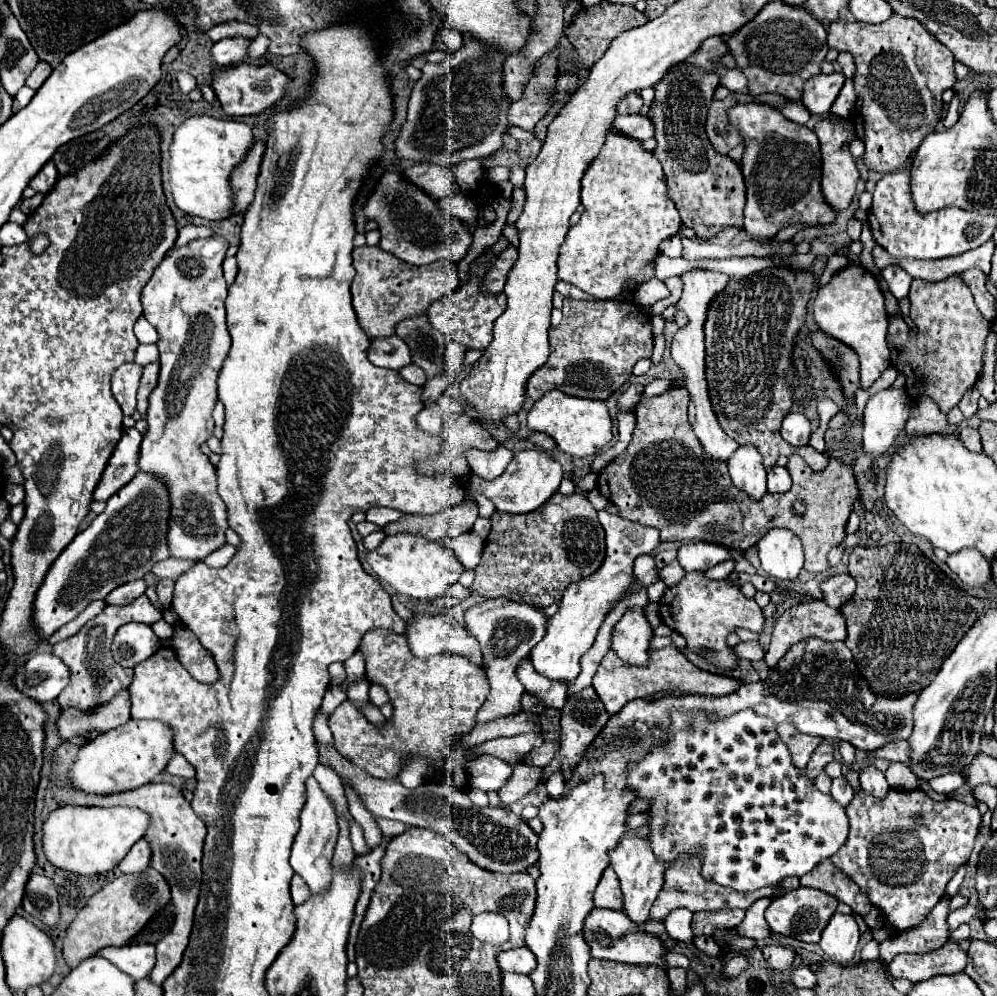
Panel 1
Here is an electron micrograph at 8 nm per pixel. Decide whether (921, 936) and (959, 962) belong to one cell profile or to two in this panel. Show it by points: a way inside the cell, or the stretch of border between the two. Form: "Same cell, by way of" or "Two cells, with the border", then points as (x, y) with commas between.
Two cells, with the border (889, 964), (900, 953), (930, 953), (930, 951), (938, 950), (942, 945), (946, 944), (950, 937)

